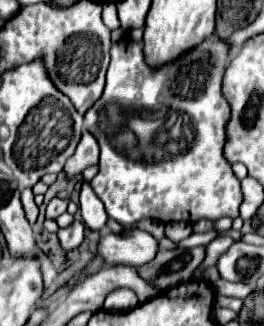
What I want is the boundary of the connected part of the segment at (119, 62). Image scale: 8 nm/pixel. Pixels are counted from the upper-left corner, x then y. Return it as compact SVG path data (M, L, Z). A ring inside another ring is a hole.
M128 37L112 45L106 89L86 113L84 127L100 143L100 171L90 181L90 187L104 203L108 217L116 219L124 229L130 229L140 219L196 223L200 219L238 217L244 197L240 181L224 157L224 123L228 121L230 105L222 97L220 87L226 65L228 45L224 41L202 41L196 49L160 69L150 69L144 63L142 43L134 43Z

